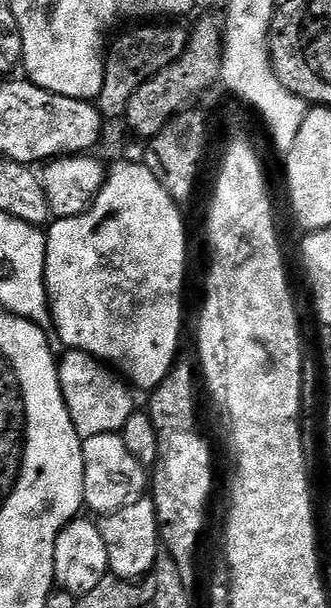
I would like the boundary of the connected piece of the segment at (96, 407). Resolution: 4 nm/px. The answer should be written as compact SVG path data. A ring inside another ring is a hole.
M68 349L63 353L65 355L61 354L58 359L60 388L66 409L70 409L70 421L74 421L74 429L81 440L117 434L126 421L130 421L134 410L129 384L113 368L85 351Z

